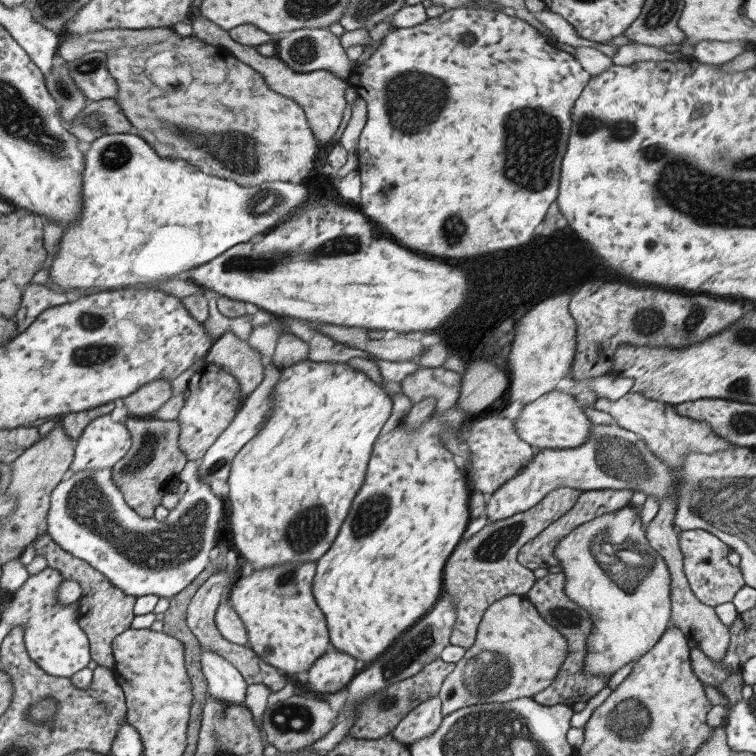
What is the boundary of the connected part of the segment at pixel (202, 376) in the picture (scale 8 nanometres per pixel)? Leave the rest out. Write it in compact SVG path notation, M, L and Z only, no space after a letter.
M213 363L202 365L191 377L187 388L188 398L176 418L181 428L179 447L188 461L199 461L230 426L244 398L241 398L241 384L237 378Z

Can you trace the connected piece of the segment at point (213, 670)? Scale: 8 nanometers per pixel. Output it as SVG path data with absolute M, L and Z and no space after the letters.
M201 646L202 672L207 680L209 696L224 703L245 705L246 689L249 684L240 671L225 658Z

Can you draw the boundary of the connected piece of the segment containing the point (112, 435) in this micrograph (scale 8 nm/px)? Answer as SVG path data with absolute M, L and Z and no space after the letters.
M110 414L95 418L77 438L71 472L110 468L124 458L133 440L124 422L114 422Z

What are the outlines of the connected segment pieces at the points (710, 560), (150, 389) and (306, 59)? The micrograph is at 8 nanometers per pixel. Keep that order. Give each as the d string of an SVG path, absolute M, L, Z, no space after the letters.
M704 529L681 531L679 547L683 554L683 571L687 581L702 604L715 607L731 602L734 595L745 585L739 566L732 566L728 560L731 548L715 534Z
M158 379L141 386L130 396L125 396L123 402L128 409L129 416L148 418L154 417L160 406L172 396L170 381Z
M327 27L300 28L281 37L275 38L277 45L276 56L283 60L288 68L298 72L312 72L313 70L329 70L335 76L346 80L356 62L350 61L346 51L340 45L340 37L334 35Z

